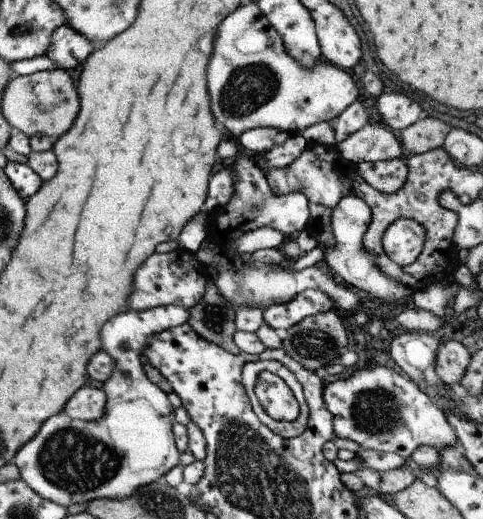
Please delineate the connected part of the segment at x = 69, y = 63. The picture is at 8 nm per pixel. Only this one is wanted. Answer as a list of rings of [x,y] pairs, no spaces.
[[[65,23],[51,33],[45,55],[58,68],[66,70],[82,64],[95,48],[96,45]]]

